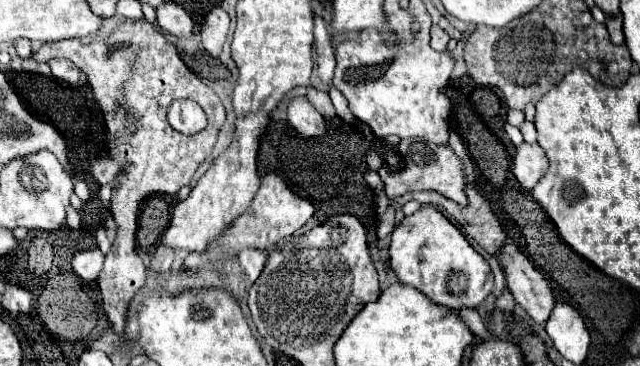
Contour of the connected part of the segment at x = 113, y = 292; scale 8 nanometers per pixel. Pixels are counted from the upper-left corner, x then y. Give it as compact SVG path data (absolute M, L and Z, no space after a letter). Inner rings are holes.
M146 21L120 23L110 37L96 39L92 43L82 43L78 39L44 43L38 53L34 53L34 59L42 63L48 63L54 57L70 59L88 75L88 85L92 87L92 95L104 115L104 153L90 157L88 165L98 183L112 185L110 211L118 225L118 233L106 253L104 269L98 275L98 287L102 291L106 317L114 325L116 333L122 335L128 303L146 283L146 267L136 253L136 219L140 205L152 195L176 195L190 183L198 165L214 149L216 135L224 123L224 105L220 97L184 65L178 49L168 45L166 39ZM180 97L196 101L208 117L208 127L192 137L178 135L166 119L166 107L172 99Z

